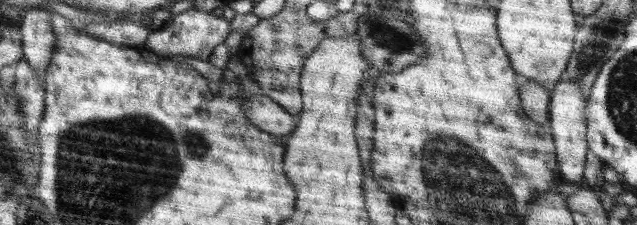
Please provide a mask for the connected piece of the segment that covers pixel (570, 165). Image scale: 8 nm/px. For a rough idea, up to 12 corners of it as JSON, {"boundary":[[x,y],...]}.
{"boundary":[[579,82],[553,86],[549,129],[564,182],[580,184],[587,118]]}

